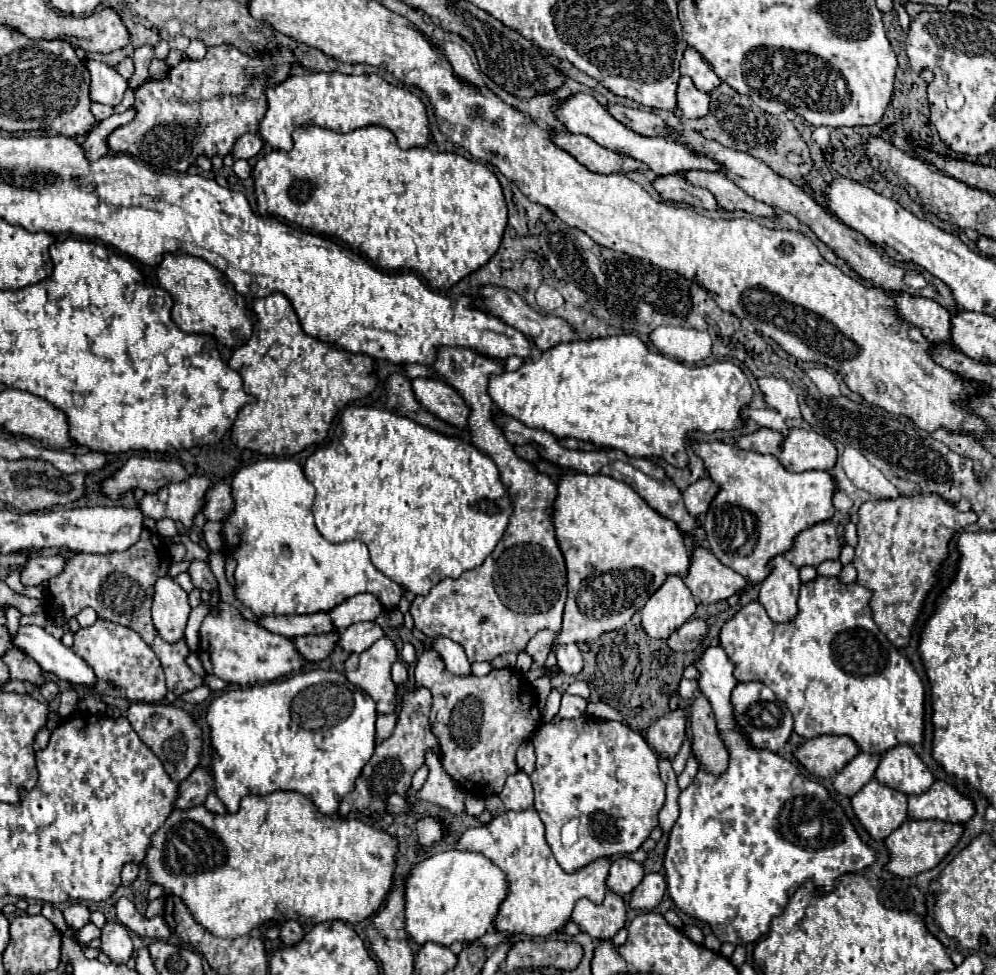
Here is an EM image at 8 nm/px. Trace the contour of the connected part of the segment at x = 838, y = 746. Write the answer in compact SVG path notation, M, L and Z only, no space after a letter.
M819 735L805 741L793 755L813 777L835 777L859 747L845 735Z

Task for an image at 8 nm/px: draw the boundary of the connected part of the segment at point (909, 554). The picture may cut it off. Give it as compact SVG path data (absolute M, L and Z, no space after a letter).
M917 493L911 497L895 497L895 499L873 499L861 505L859 509L859 523L857 523L857 535L859 545L855 547L855 559L853 565L857 569L857 581L873 591L871 609L873 619L883 631L883 635L895 645L905 647L911 639L911 627L923 607L923 601L929 593L929 589L935 585L937 569L947 557L947 543L949 539L965 529L967 525L975 523L977 515L973 511L957 511L949 501L935 493Z

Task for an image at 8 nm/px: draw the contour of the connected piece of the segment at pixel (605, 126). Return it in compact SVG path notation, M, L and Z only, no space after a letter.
M575 93L567 99L561 99L559 105L555 107L555 117L567 127L569 133L581 133L591 137L595 143L621 153L621 155L629 155L637 161L643 161L655 175L673 175L673 173L681 173L681 171L689 171L689 169L703 169L703 171L719 171L721 165L713 159L707 157L699 157L693 151L689 151L685 145L675 143L673 139L661 139L661 137L643 137L637 135L635 131L627 129L623 123L619 123L617 119L613 119L609 115L609 111L599 105L595 101L595 97L591 93Z

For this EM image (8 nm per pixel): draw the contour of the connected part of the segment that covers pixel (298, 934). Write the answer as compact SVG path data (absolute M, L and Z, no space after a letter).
M285 921L281 925L281 941L285 947L293 947L295 943L299 943L303 939L303 935L305 935L305 931L299 921Z

